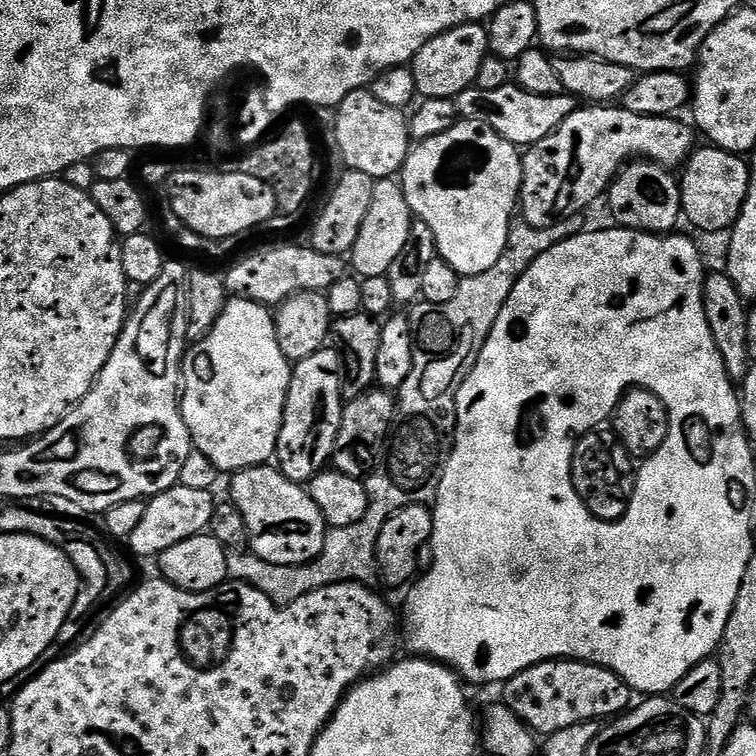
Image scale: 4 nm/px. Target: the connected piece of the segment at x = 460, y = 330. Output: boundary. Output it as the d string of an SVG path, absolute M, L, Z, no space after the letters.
M571 216L554 226L535 228L523 218L513 219L508 227L506 250L502 258L498 258L498 262L490 266L490 270L463 277L458 286L458 294L454 294L450 302L420 302L411 309L411 319L416 322L420 320L420 326L418 322L414 332L413 369L398 391L398 412L401 417L412 416L422 435L436 436L439 432L451 433L455 429L456 395L462 382L478 362L478 354L482 354L482 346L486 346L486 338L490 338L490 330L498 314L502 314L502 306L506 306L510 290L514 290L518 278L522 278L522 274L526 274L526 270L539 256L546 254L546 250L585 231L586 224L582 221L580 216Z

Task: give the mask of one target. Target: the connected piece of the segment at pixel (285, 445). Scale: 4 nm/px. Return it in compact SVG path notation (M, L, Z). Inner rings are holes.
M325 346L310 358L295 361L274 457L275 467L295 484L307 485L329 467L345 406L340 394L341 379L342 361L335 347Z

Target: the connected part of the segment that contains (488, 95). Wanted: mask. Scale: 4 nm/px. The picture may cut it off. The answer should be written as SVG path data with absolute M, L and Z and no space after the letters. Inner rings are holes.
M515 82L498 86L498 90L482 90L473 86L462 90L462 94L454 99L463 119L481 119L498 134L502 134L506 142L517 146L531 146L542 142L542 138L554 134L554 130L558 130L558 126L562 126L562 122L566 122L566 118L570 118L570 114L574 114L578 107L575 96L530 94Z

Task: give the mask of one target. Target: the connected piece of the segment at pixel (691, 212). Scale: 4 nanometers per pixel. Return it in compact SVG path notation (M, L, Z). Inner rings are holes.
M711 146L697 147L683 165L680 182L680 206L685 221L704 232L727 233L740 216L746 202L750 165L743 155Z

